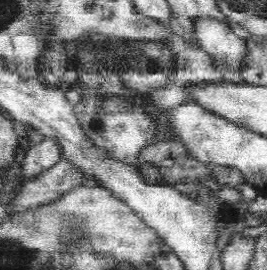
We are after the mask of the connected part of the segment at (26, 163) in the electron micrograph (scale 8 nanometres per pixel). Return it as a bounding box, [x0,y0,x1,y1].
[22,138,62,180]

